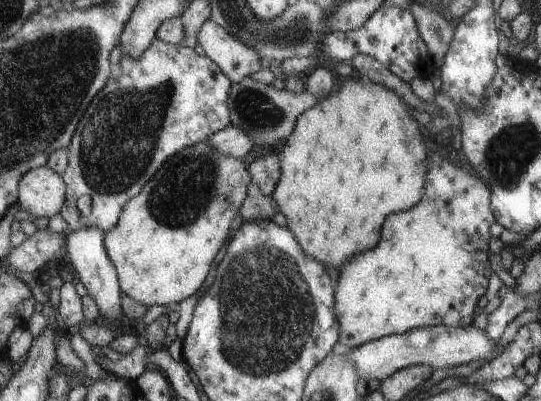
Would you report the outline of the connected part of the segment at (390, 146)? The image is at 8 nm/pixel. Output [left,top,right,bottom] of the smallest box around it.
[273,79,431,267]

